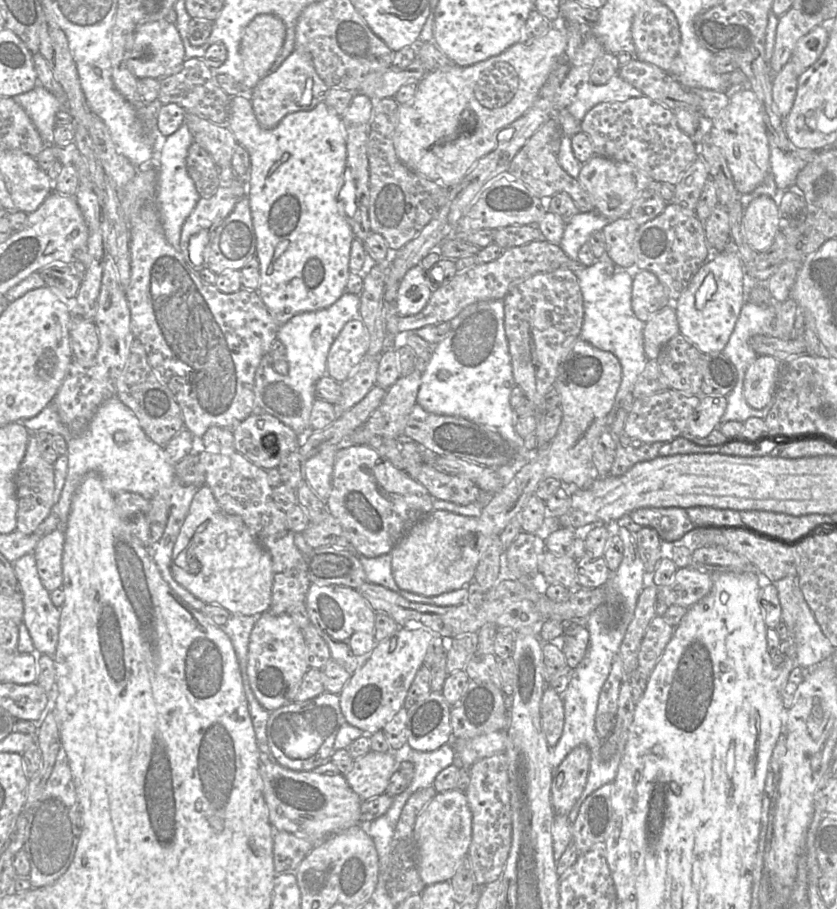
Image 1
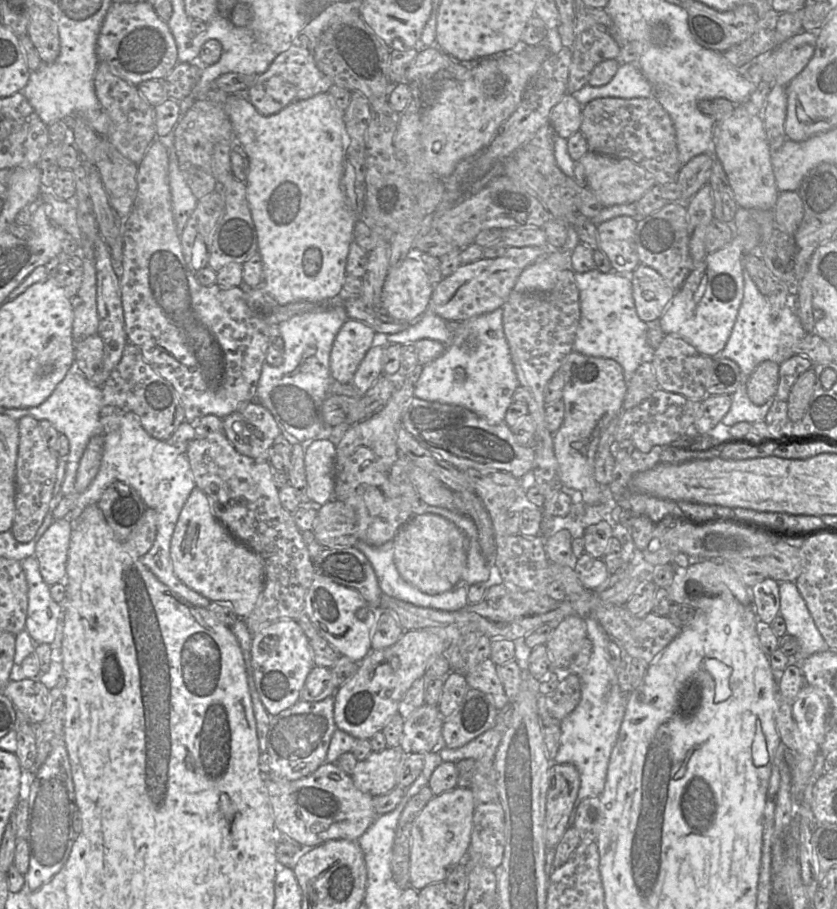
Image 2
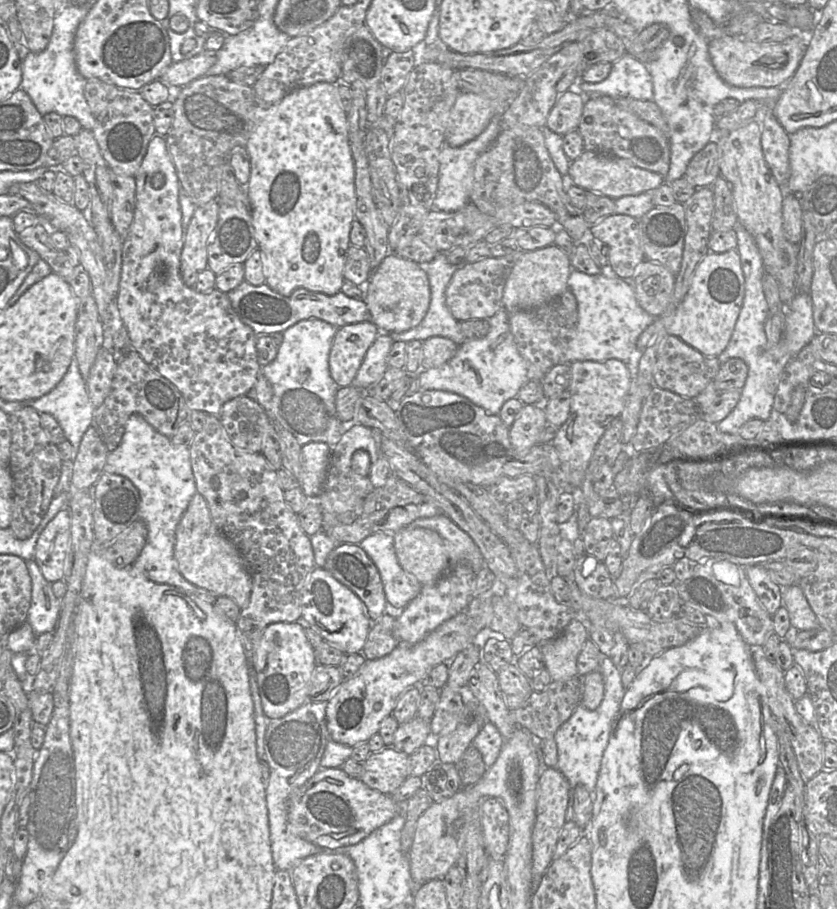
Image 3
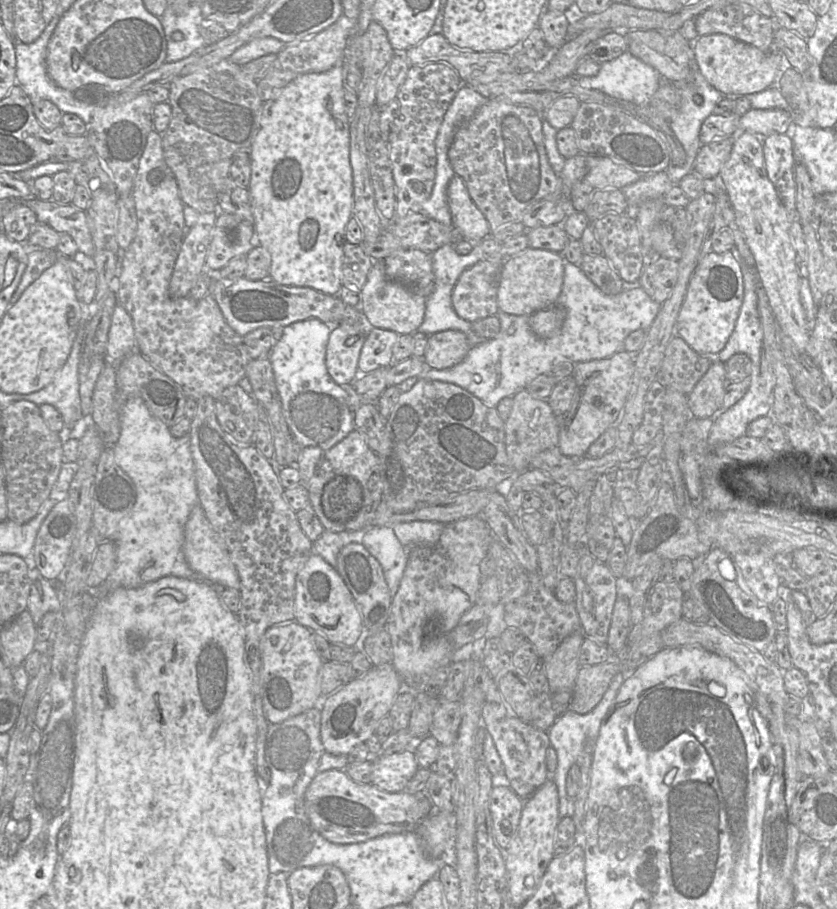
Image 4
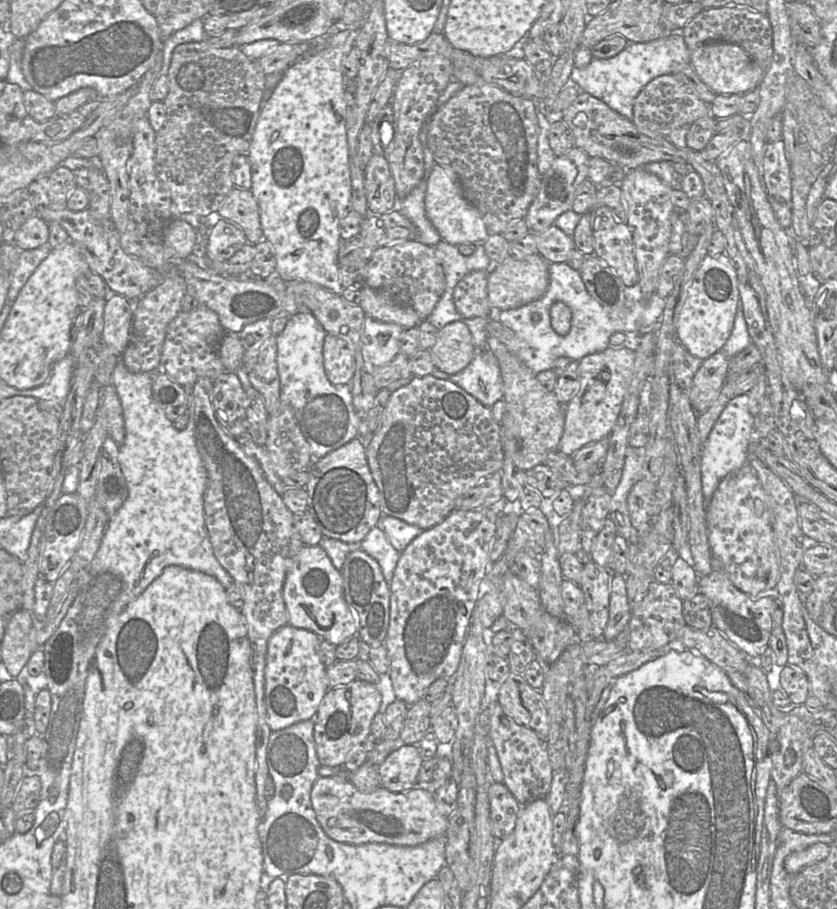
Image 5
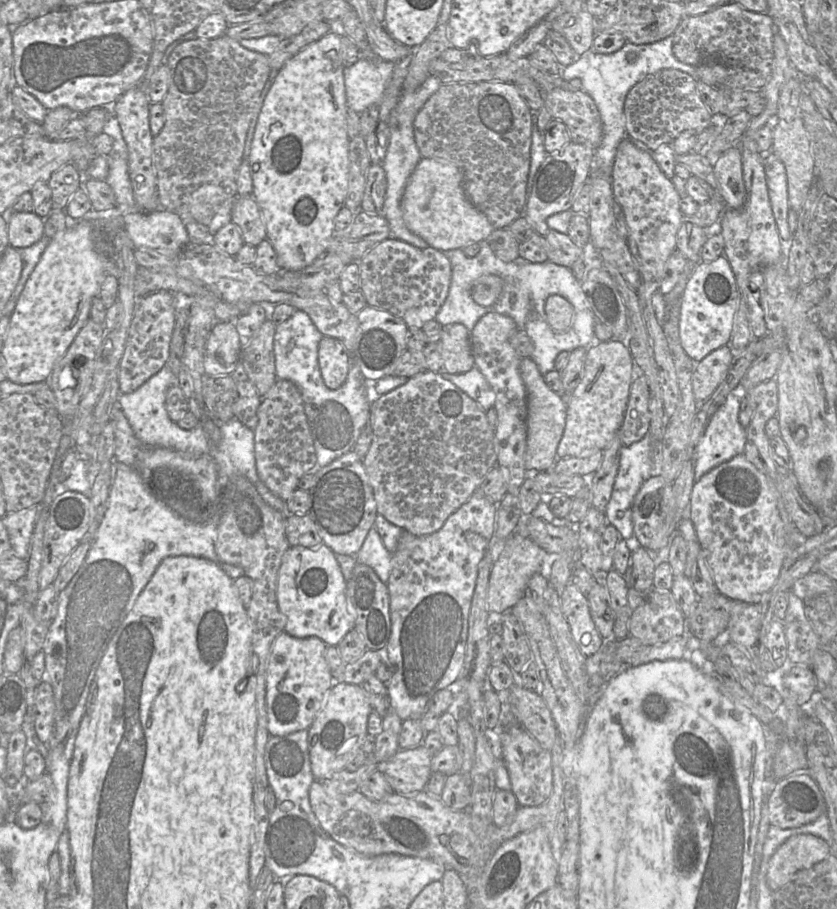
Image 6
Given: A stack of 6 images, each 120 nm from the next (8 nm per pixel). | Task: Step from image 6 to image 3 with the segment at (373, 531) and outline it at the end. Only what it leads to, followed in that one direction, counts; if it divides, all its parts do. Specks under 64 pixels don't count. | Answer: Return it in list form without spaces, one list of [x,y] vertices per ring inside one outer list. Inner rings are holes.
[[[377,532],[358,545],[377,567],[387,602],[392,607],[404,609],[419,595],[422,584],[399,564],[394,547],[394,534]]]

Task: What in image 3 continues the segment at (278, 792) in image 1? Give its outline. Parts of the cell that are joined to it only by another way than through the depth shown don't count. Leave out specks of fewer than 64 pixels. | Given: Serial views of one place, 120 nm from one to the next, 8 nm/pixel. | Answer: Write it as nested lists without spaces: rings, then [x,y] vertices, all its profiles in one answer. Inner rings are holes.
[[[341,767],[320,768],[291,797],[288,809],[290,830],[295,835],[316,844],[322,849],[337,849],[358,843],[372,831],[389,822],[399,812],[399,804],[364,784],[358,778],[349,777]]]

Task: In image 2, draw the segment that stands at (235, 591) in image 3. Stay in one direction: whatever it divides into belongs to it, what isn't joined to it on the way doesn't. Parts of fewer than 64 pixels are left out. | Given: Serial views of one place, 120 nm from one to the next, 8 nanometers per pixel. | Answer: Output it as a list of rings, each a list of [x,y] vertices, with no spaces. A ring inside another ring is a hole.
[[[197,487],[179,514],[171,539],[170,557],[174,573],[181,582],[211,602],[229,605],[239,618],[252,612],[264,588],[262,560],[214,516],[209,498]]]

